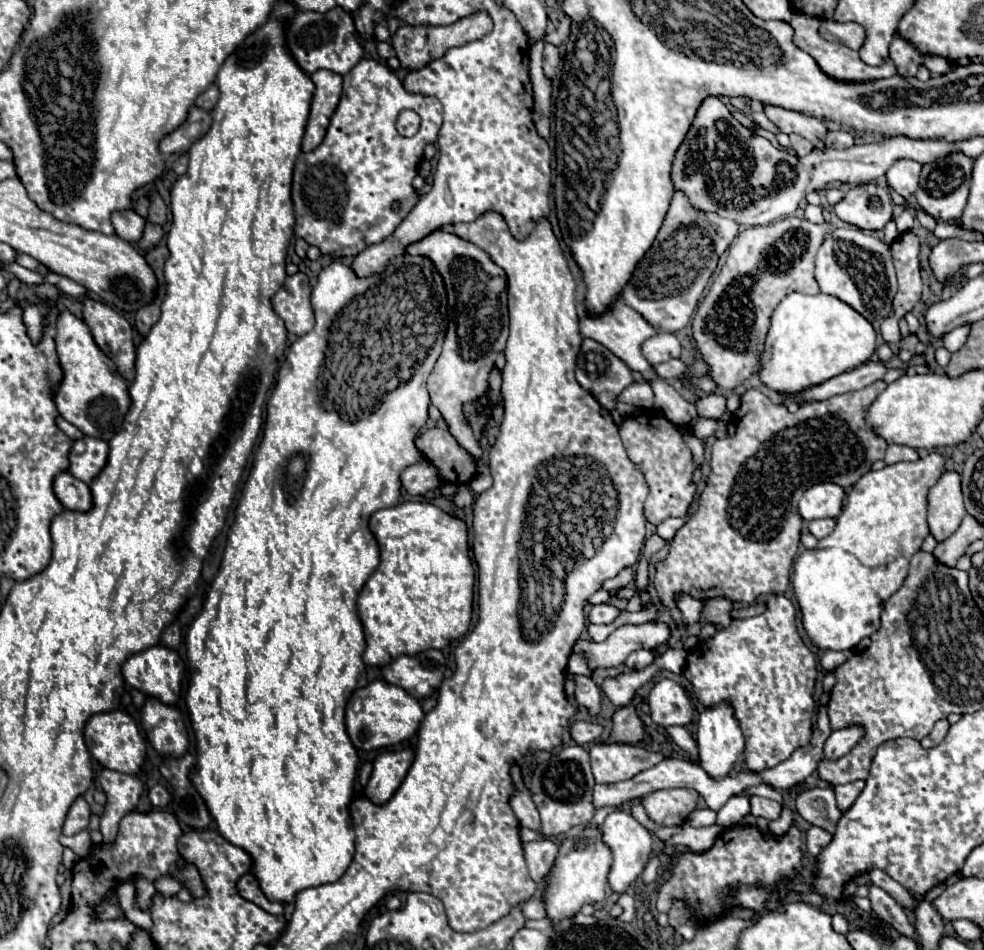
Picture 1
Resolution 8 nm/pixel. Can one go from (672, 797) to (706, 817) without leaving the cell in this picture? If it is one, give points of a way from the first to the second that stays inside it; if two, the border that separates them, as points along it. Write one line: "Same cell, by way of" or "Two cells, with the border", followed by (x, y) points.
Two cells, with the border (686, 823), (689, 814), (691, 814), (691, 812), (694, 812), (696, 809), (700, 807)

